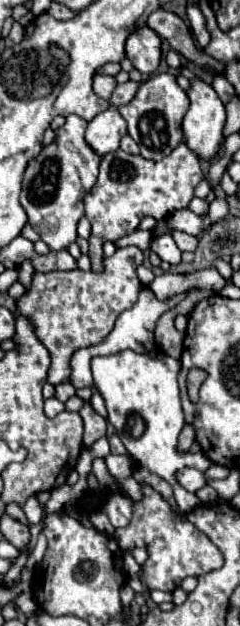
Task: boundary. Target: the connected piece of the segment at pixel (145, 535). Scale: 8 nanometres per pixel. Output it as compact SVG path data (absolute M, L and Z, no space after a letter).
M143 486L143 500L135 502L135 514L129 526L117 530L117 542L119 546L147 546L149 558L141 570L143 582L149 590L173 592L183 578L201 576L223 566L223 554L219 548L203 532L195 530L185 516L177 516L171 506L151 490L151 486Z

